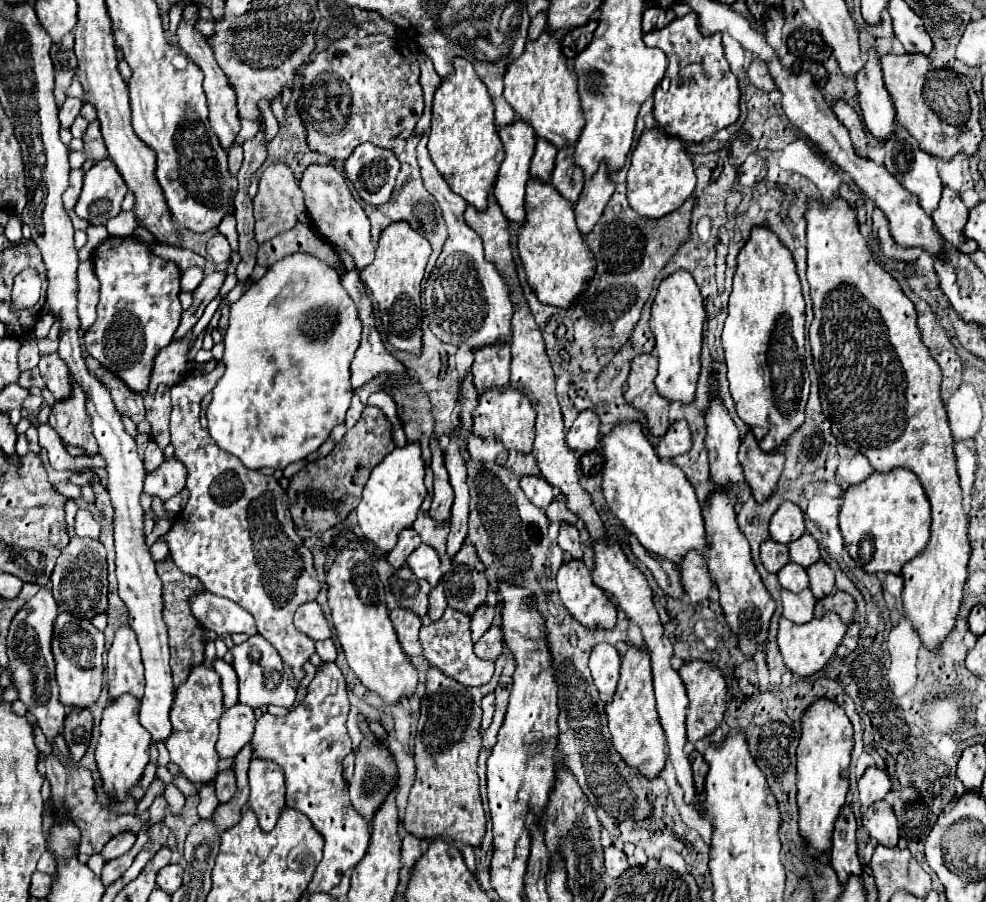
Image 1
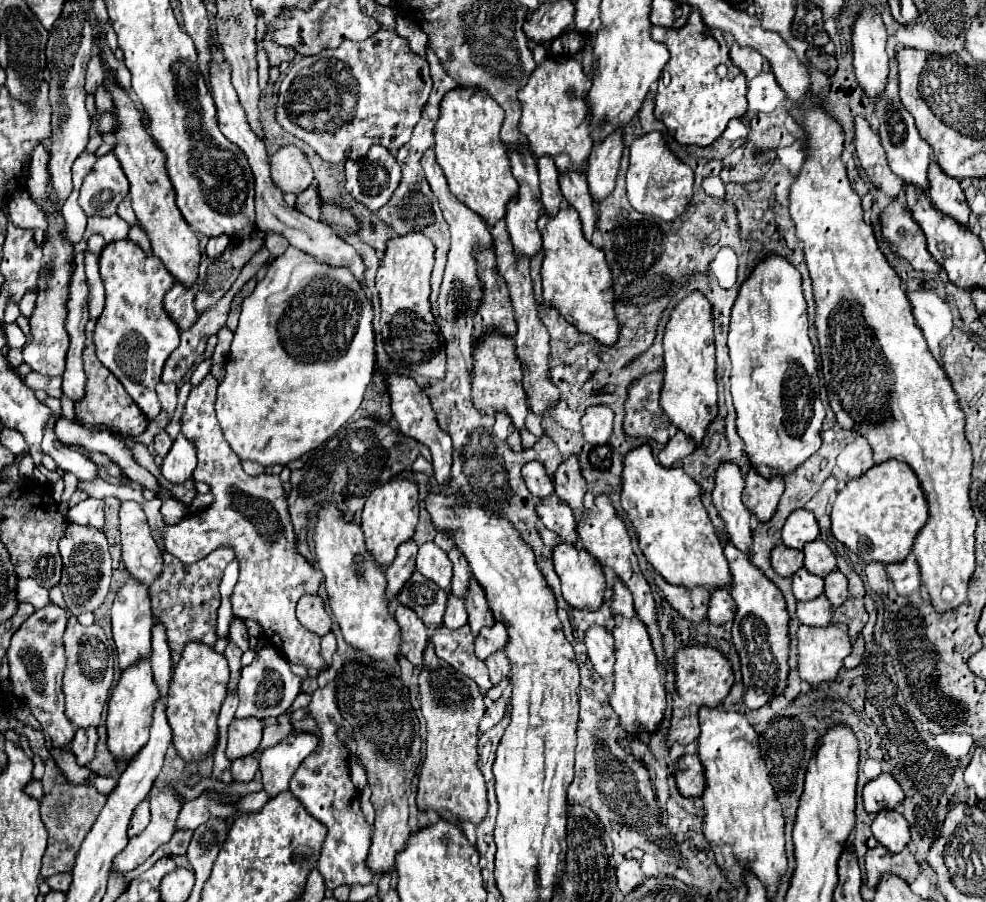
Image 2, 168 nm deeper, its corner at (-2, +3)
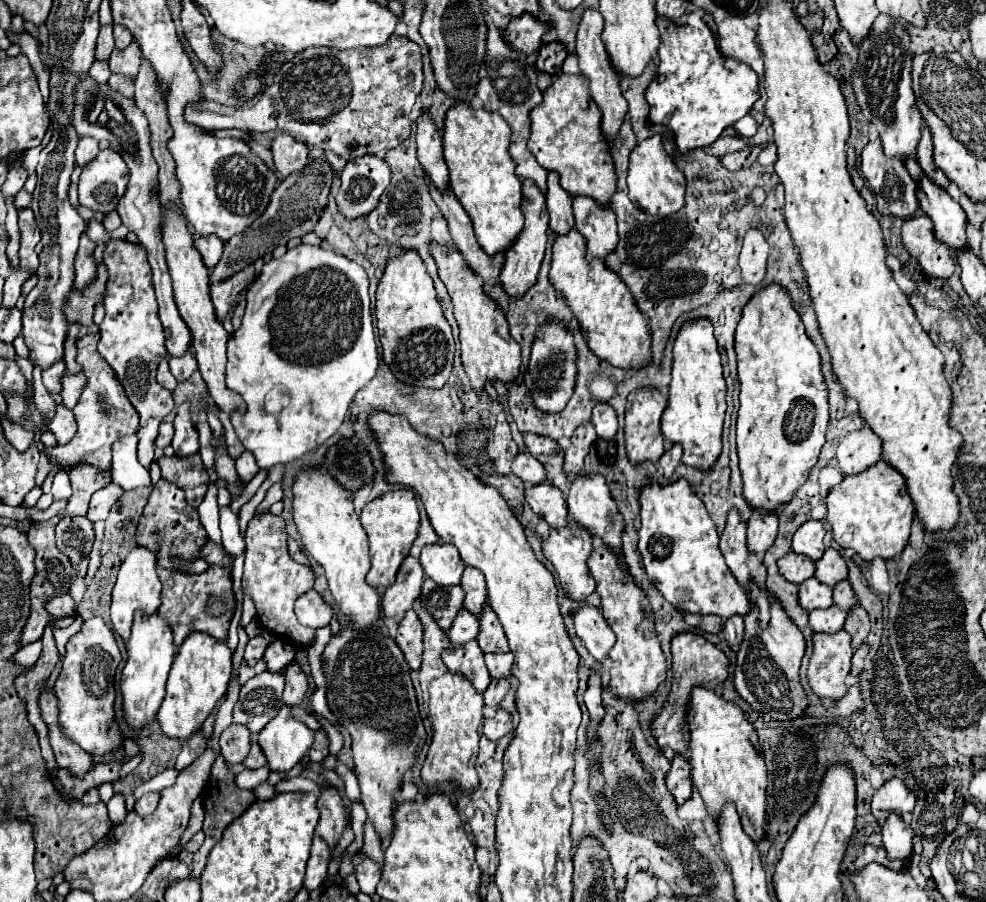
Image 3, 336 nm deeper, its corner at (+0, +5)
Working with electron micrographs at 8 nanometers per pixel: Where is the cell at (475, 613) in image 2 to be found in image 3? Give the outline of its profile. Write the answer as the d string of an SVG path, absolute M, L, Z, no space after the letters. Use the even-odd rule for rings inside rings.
M490 606L484 608L484 614L478 618L480 622L480 634L478 634L478 644L484 652L508 652L508 640L502 630L502 624L498 616L492 612Z

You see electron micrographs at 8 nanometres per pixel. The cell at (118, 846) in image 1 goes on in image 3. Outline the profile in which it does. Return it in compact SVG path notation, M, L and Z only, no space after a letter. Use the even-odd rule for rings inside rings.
M150 792L150 794L144 794L138 802L136 802L136 812L142 814L142 816L148 816L156 810L158 806L158 800L160 800L160 792Z

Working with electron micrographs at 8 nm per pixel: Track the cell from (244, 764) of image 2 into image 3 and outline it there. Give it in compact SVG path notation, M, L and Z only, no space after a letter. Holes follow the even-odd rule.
M252 742L250 754L244 760L244 766L246 768L262 768L262 766L266 766L266 756L264 756L264 752L262 752L262 748L260 748L258 742Z

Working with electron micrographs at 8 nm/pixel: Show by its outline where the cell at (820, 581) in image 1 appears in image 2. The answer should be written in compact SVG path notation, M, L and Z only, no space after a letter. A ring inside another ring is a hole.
M832 570L830 574L826 574L824 596L830 600L834 608L840 606L848 598L848 580L846 576L842 576L840 570Z

